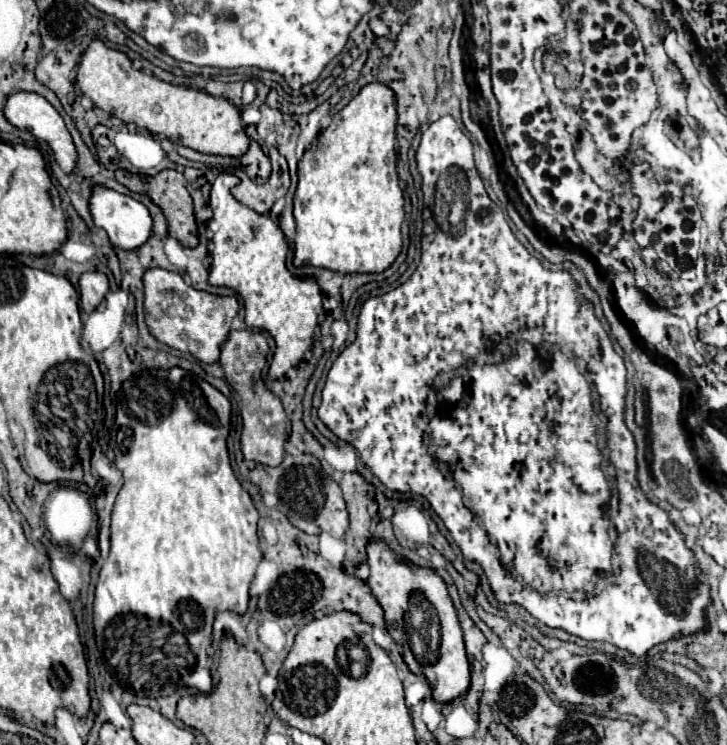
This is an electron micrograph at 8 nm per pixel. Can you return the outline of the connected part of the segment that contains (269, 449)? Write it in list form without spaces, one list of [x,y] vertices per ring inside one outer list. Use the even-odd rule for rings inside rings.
[[[230,331],[230,337],[222,345],[222,355],[220,355],[220,365],[224,369],[226,381],[230,387],[240,395],[242,401],[242,453],[246,459],[276,467],[280,465],[280,459],[284,459],[284,443],[288,441],[290,435],[290,419],[284,413],[284,407],[280,399],[266,389],[262,381],[262,369],[266,365],[266,353],[270,351],[266,337],[260,331]]]

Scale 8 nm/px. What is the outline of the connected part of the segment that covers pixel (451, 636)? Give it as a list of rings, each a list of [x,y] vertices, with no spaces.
[[[380,539],[368,543],[366,563],[370,565],[368,585],[386,613],[388,633],[400,647],[408,669],[430,681],[432,695],[438,703],[450,703],[466,695],[470,687],[470,661],[444,579],[432,569],[404,561]]]

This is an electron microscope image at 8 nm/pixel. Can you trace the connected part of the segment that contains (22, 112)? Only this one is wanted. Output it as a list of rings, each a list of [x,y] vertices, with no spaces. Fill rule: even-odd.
[[[24,91],[10,95],[8,101],[6,101],[6,107],[4,107],[4,115],[6,115],[6,119],[8,119],[12,125],[16,125],[18,129],[30,131],[30,133],[36,135],[38,139],[44,139],[44,141],[52,147],[52,151],[54,151],[54,155],[56,155],[56,161],[58,161],[58,165],[62,167],[64,173],[72,173],[72,171],[76,169],[78,153],[76,153],[76,145],[74,145],[74,141],[72,141],[72,135],[68,133],[66,123],[64,123],[64,119],[60,117],[60,113],[58,113],[42,95],[24,93]]]

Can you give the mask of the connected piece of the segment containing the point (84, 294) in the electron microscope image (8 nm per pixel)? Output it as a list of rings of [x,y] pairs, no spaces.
[[[100,271],[84,273],[79,279],[79,292],[81,309],[92,313],[108,293],[108,277]]]

